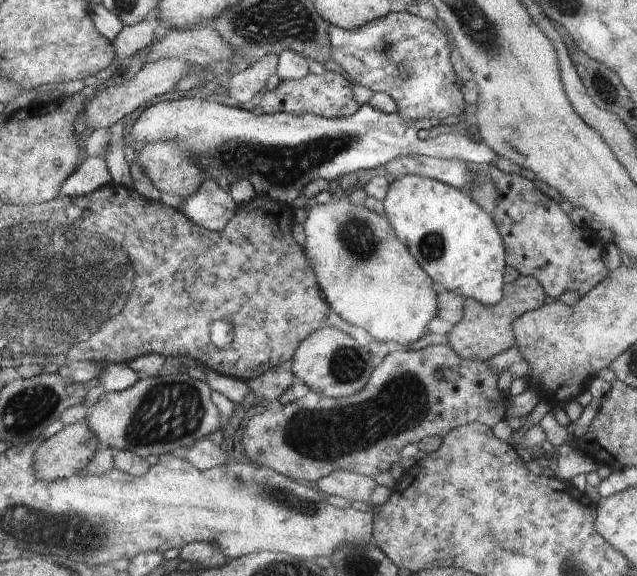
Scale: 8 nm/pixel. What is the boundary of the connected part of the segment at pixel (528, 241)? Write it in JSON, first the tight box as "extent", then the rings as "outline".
{"extent":[480,164,610,299],"outline":[[[494,164],[480,169],[490,173],[501,194],[494,220],[504,238],[506,262],[520,275],[537,279],[547,295],[555,299],[571,290],[587,293],[610,276],[607,265],[601,261],[604,243],[587,226],[575,225],[559,202],[536,186],[531,174],[516,169],[507,174]]]}

